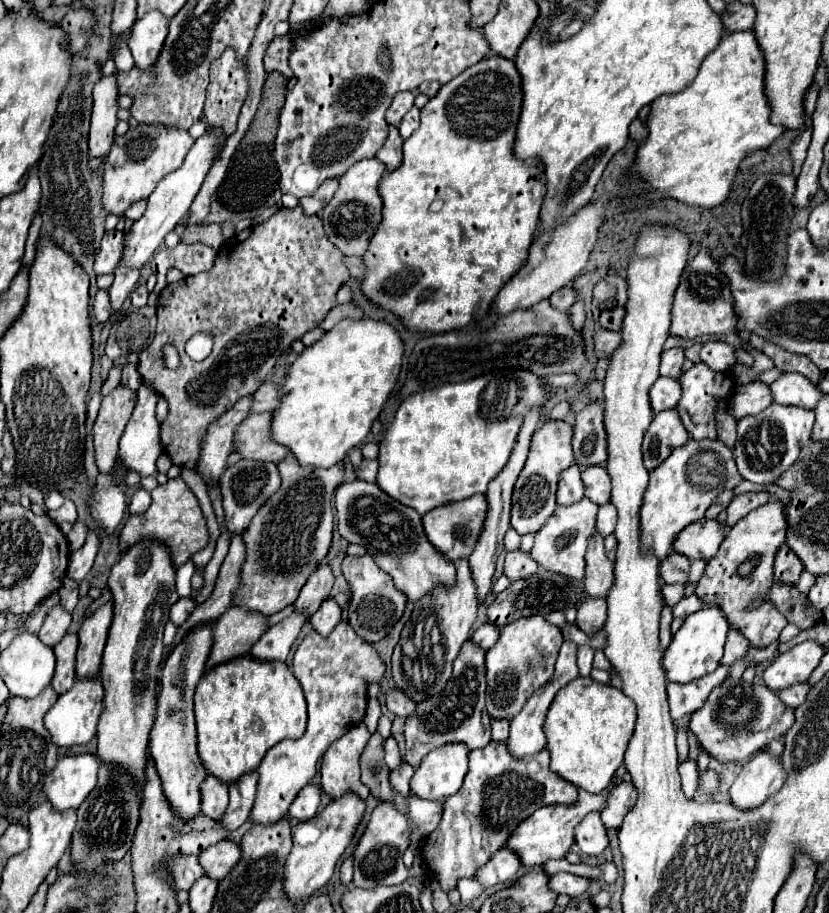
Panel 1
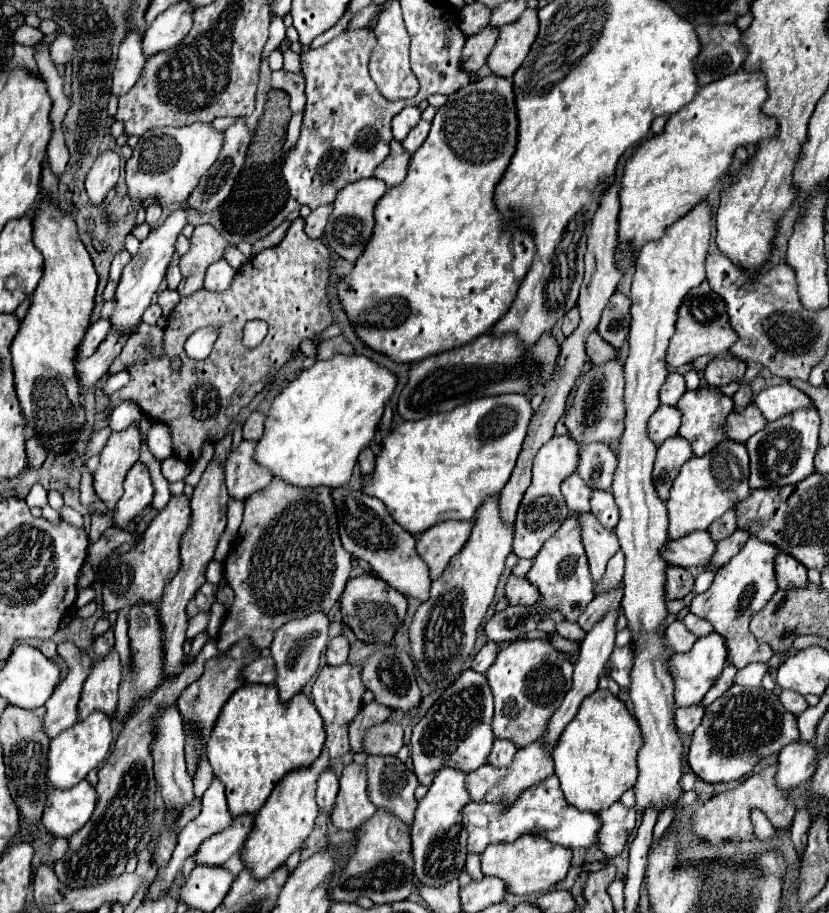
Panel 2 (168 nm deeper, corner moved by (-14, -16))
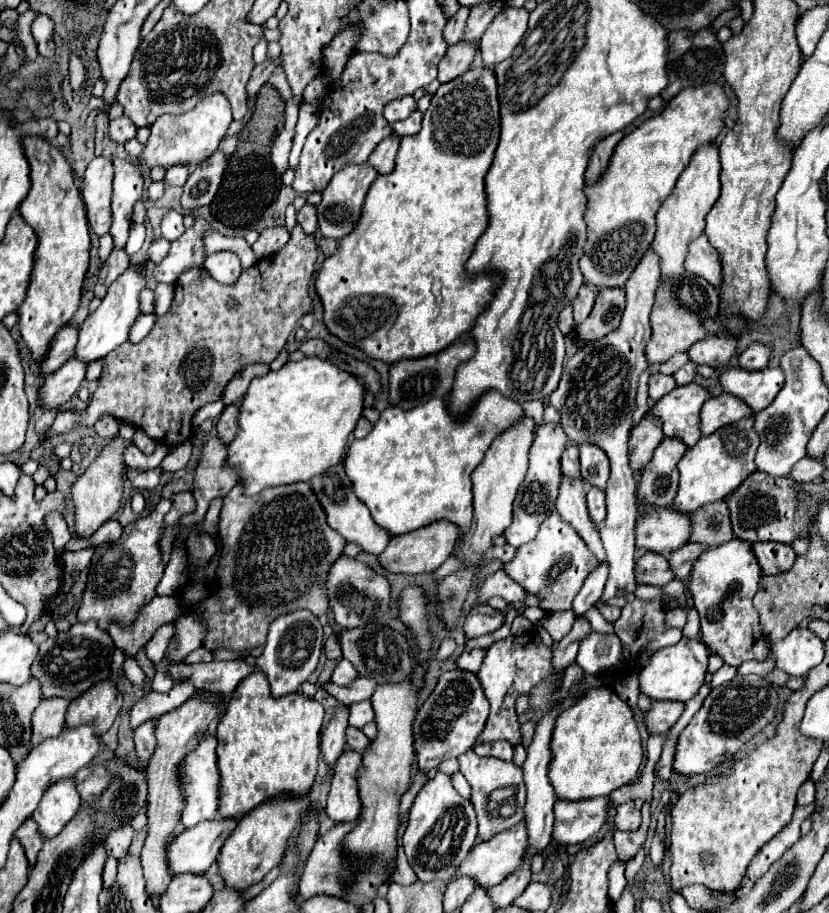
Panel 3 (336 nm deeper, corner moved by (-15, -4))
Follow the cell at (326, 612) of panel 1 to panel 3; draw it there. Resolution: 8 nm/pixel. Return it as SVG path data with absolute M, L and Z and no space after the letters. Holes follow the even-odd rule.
M332 634L332 636L326 640L326 644L324 644L324 654L326 654L326 658L332 658L332 660L342 658L342 646L340 646L340 640L338 640L336 634Z

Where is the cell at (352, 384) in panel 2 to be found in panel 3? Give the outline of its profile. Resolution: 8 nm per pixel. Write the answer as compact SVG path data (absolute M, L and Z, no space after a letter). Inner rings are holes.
M308 356L300 362L288 360L280 370L270 370L268 374L254 378L240 404L238 436L228 446L228 460L242 468L240 480L246 484L246 492L258 494L266 486L310 482L316 474L340 464L348 436L362 416L364 394L366 386L354 374L320 356Z

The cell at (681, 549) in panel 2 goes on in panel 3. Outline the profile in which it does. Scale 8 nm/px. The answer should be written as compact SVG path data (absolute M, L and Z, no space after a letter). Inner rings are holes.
M652 508L636 520L636 546L656 554L672 554L690 542L690 516L676 516L670 508Z

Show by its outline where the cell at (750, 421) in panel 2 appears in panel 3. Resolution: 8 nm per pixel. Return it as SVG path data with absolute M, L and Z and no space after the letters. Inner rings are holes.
M720 394L720 396L714 396L712 400L708 400L702 408L702 436L708 436L712 432L716 432L718 428L726 426L726 424L732 424L732 422L738 422L742 418L748 418L752 416L752 408L732 396L732 394Z

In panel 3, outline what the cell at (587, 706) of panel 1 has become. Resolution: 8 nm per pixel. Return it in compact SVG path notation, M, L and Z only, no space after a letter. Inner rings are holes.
M612 688L588 690L572 708L564 710L552 734L552 786L560 800L608 796L616 788L638 780L642 742L634 714Z

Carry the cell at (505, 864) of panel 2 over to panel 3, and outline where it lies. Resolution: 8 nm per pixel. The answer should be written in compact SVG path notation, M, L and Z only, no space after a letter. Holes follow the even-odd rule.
M516 824L512 826L510 830L506 832L500 832L496 834L492 840L486 840L486 842L480 842L478 846L472 848L470 856L464 860L464 864L460 864L460 868L456 870L456 878L458 876L472 876L480 886L484 888L490 888L490 886L496 886L500 884L504 878L508 878L510 874L514 874L518 868L524 866L524 862L530 860L530 870L532 874L540 872L542 866L544 866L544 854L542 852L536 852L536 856L528 858L528 830L526 830L526 824Z

